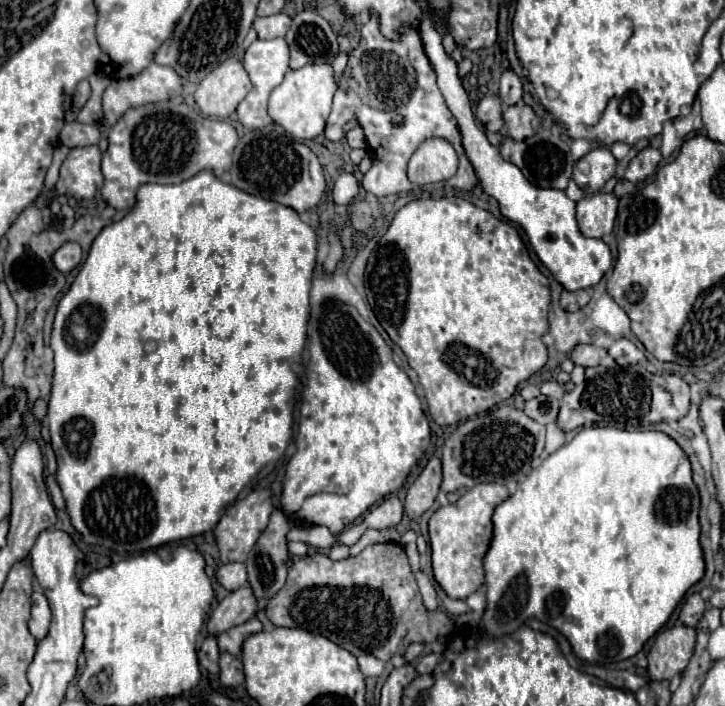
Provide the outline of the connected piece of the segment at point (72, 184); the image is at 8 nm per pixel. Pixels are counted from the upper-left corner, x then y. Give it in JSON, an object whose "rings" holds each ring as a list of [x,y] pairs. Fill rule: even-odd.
{"rings":[[[98,145],[76,147],[60,167],[60,179],[54,189],[60,195],[74,199],[92,199],[104,183],[100,171],[100,149]]]}

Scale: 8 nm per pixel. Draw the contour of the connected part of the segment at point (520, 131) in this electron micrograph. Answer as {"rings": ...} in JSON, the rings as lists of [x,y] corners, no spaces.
{"rings":[[[518,103],[504,109],[504,121],[508,127],[508,137],[526,139],[532,137],[540,127],[540,117],[534,113],[530,105]]]}

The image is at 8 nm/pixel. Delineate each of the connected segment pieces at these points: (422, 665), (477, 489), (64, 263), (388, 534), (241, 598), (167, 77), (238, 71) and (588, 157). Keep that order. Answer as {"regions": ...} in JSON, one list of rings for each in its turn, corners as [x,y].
{"regions":[[[[428,653],[428,655],[424,655],[424,657],[416,663],[416,671],[418,671],[420,675],[424,675],[424,673],[432,673],[434,665],[436,665],[440,659],[442,659],[442,657],[436,655],[436,653]]],[[[480,483],[468,489],[456,503],[436,509],[430,517],[430,547],[432,569],[440,587],[452,599],[466,599],[484,585],[482,559],[492,541],[492,513],[508,497],[506,485]]],[[[64,243],[56,253],[54,253],[54,265],[62,273],[70,273],[82,259],[82,249],[78,243]]],[[[366,529],[356,545],[350,547],[350,555],[358,555],[366,545],[372,543],[390,543],[390,541],[400,541],[400,533],[396,529]]],[[[248,585],[240,587],[218,603],[214,613],[210,615],[208,633],[218,635],[230,629],[232,625],[242,625],[250,617],[254,617],[254,613],[256,613],[256,597],[252,589]]],[[[152,63],[150,67],[146,67],[142,73],[138,73],[136,77],[130,77],[130,79],[114,79],[108,89],[104,91],[102,95],[102,107],[104,107],[104,123],[106,127],[112,127],[112,123],[116,123],[116,119],[132,109],[132,107],[140,107],[144,103],[150,103],[150,101],[164,101],[168,99],[170,95],[180,95],[182,93],[182,79],[180,75],[172,69],[172,67],[166,67],[166,65],[156,65]]],[[[230,57],[200,81],[194,99],[204,115],[226,119],[250,89],[252,83],[242,61]]],[[[594,147],[590,149],[576,165],[574,165],[574,175],[572,179],[576,185],[586,191],[586,193],[598,193],[608,179],[614,177],[616,173],[616,159],[610,153],[608,147]]]]}

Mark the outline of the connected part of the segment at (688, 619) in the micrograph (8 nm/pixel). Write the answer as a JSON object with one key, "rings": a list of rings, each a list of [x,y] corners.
{"rings":[[[692,593],[692,595],[684,601],[684,605],[682,605],[680,621],[682,621],[684,625],[688,625],[688,627],[696,627],[698,621],[702,619],[704,611],[706,611],[706,603],[702,601],[700,593]]]}

